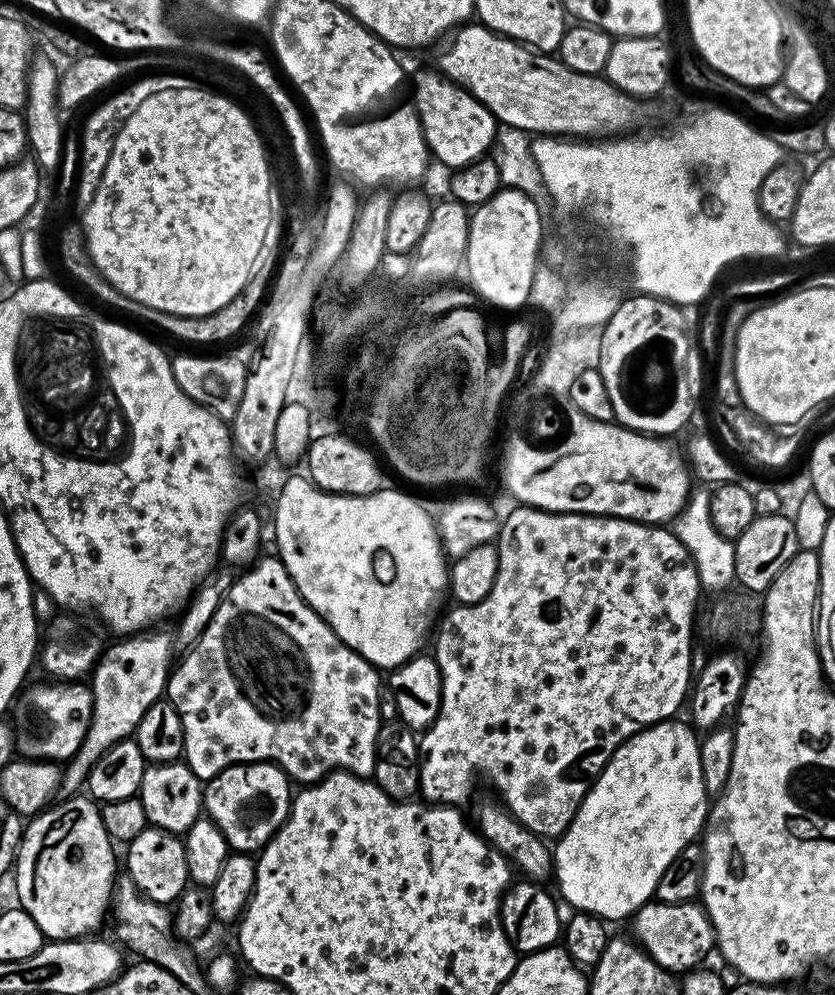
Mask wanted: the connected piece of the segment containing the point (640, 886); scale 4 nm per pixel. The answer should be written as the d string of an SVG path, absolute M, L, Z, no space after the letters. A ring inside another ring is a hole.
M678 718L662 719L644 727L614 750L608 765L584 795L582 807L577 809L577 817L580 816L587 825L583 827L578 820L569 823L559 835L556 846L553 845L553 877L565 902L573 904L573 909L590 912L608 922L631 912L639 913L655 897L662 874L685 855L684 847L699 834L708 816L710 795L704 782L701 743L687 723L684 725L674 719Z

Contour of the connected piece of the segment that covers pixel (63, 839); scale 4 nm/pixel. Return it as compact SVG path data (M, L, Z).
M76 794L64 799L68 800L61 799L45 808L43 812L37 812L26 824L27 835L36 837L46 850L46 856L42 858L42 862L36 862L40 872L42 874L52 872L52 874L46 874L48 878L52 878L52 884L50 884L52 886L52 932L47 937L52 942L65 938L84 938L95 933L92 931L103 922L104 915L109 915L114 889L118 884L116 852L112 849L114 840L110 835L110 828L105 817L100 817L100 812L96 809L99 808L97 801L84 794Z

